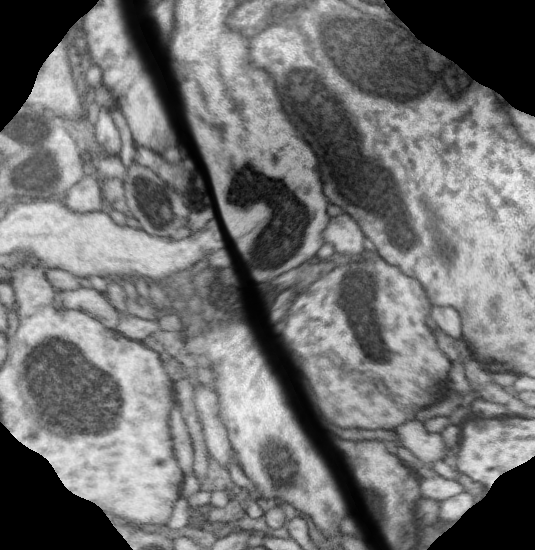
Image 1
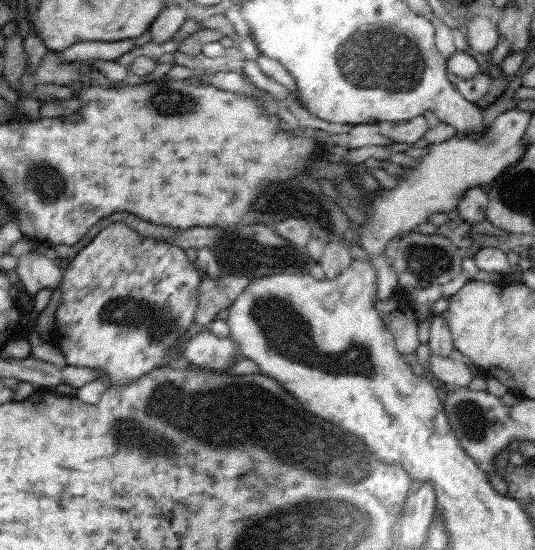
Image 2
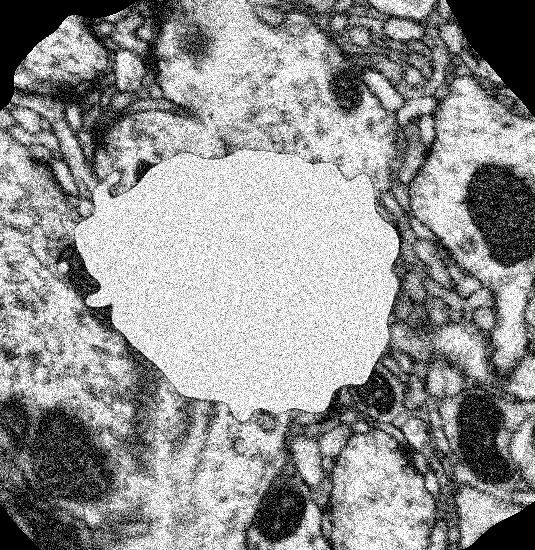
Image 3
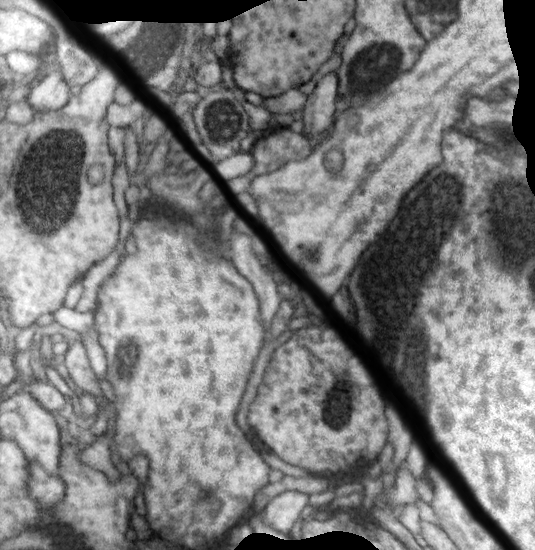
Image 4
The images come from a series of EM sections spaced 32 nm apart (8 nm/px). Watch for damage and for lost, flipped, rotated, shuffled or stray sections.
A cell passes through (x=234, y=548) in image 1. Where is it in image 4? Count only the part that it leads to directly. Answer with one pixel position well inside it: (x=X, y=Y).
(x=49, y=395)

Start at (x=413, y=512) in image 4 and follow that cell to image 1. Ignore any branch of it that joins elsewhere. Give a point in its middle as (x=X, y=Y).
(x=532, y=398)

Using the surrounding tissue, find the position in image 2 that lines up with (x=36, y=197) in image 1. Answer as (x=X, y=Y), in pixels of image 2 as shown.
(x=504, y=174)

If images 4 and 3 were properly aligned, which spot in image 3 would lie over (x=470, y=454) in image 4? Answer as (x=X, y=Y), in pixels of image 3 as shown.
(x=3, y=250)

